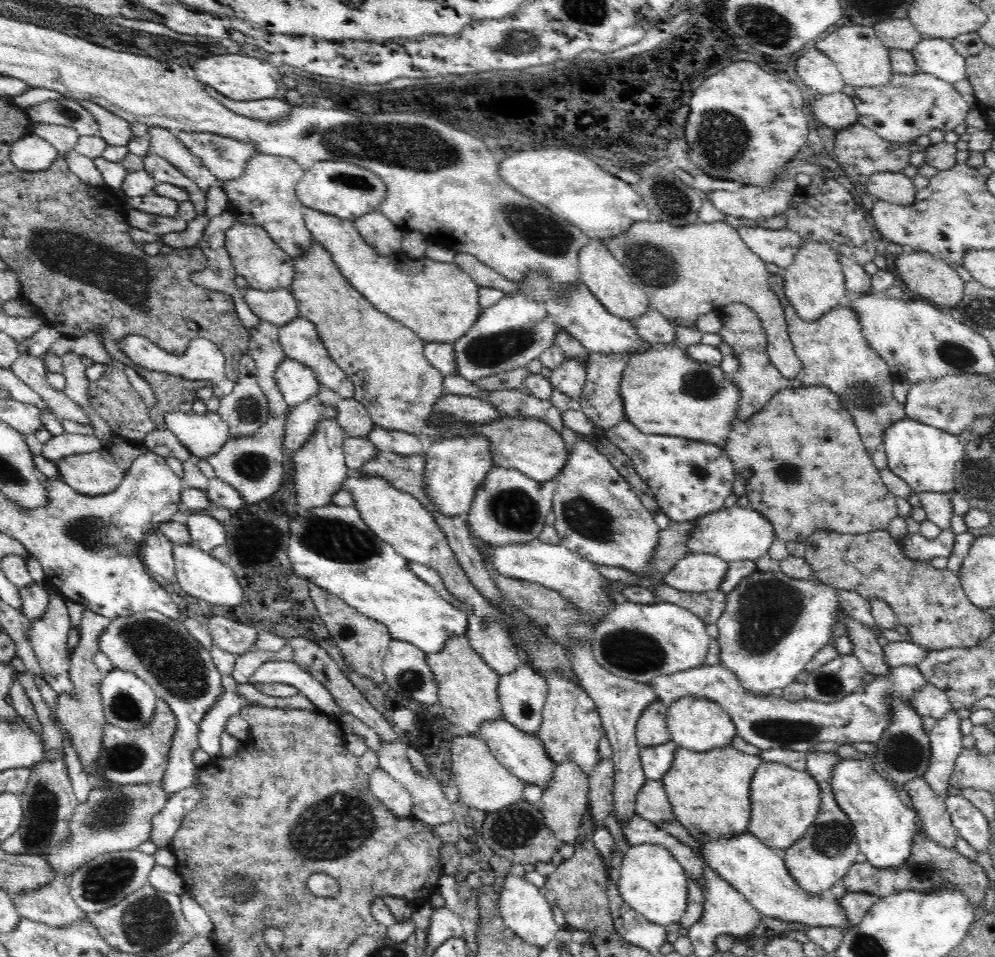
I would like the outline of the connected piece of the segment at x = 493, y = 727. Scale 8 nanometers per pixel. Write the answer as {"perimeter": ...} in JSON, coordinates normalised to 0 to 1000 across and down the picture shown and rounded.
{"perimeter":[[[498,751],[496,754],[481,757],[481,763],[477,766],[469,766],[480,773],[485,773],[491,780],[494,790],[507,799],[515,809],[525,814],[527,818],[537,818],[549,823],[554,817],[556,794],[548,785],[545,774],[541,769],[534,769],[534,766],[523,765],[510,752]]]}

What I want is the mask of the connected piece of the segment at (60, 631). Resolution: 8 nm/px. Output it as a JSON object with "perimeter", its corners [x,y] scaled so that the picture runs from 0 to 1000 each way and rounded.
{"perimeter":[[[47,608],[43,609],[44,614],[48,613],[50,620],[50,635],[46,637],[46,642],[42,644],[42,648],[34,648],[32,650],[32,658],[30,658],[30,674],[34,676],[40,694],[45,700],[45,711],[50,716],[50,719],[58,726],[73,723],[72,711],[70,710],[69,698],[71,697],[68,692],[65,675],[68,669],[68,658],[70,658],[70,642],[66,635],[66,630],[60,626],[60,620],[48,611]]]}

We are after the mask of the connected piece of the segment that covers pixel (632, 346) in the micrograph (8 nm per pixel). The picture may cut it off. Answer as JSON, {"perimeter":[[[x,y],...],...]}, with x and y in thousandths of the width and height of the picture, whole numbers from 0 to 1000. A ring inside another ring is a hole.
{"perimeter":[[[535,284],[527,294],[523,295],[523,305],[512,306],[496,320],[485,322],[472,342],[472,345],[455,358],[457,391],[465,394],[472,400],[482,400],[484,395],[496,391],[505,391],[512,387],[529,382],[533,376],[542,372],[556,359],[559,346],[569,345],[570,349],[579,352],[582,358],[590,366],[590,370],[635,370],[651,368],[657,362],[643,353],[639,340],[632,334],[625,334],[615,330],[610,322],[594,306],[589,298],[584,296],[579,301],[572,302],[567,310],[558,309],[554,301],[553,290],[549,286]]]}

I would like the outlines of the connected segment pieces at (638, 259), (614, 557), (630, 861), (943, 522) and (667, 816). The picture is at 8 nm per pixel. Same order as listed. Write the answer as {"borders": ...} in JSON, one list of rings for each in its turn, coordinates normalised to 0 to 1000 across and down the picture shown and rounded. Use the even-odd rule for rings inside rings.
{"borders":[[[[651,230],[638,232],[629,241],[605,253],[651,308],[653,320],[669,332],[683,333],[693,342],[704,329],[741,317],[766,333],[772,372],[786,393],[802,393],[808,385],[793,352],[789,324],[772,299],[771,290],[775,286],[771,275],[752,260],[735,235],[722,231],[679,236]]],[[[583,458],[567,490],[558,499],[556,534],[559,538],[558,552],[562,567],[597,589],[627,592],[635,599],[650,597],[653,592],[653,581],[661,571],[664,555],[657,546],[655,535],[644,526],[632,504],[615,488],[607,474],[603,473],[597,464],[591,464]]],[[[663,881],[636,882],[626,894],[620,924],[625,941],[651,961],[671,968],[681,966],[690,951],[692,917],[674,890]]],[[[961,513],[925,514],[926,529],[931,533],[932,543],[947,555],[957,553],[957,541],[960,539],[957,518],[960,515]]],[[[648,815],[638,834],[638,851],[657,860],[678,856],[665,815]]]]}

